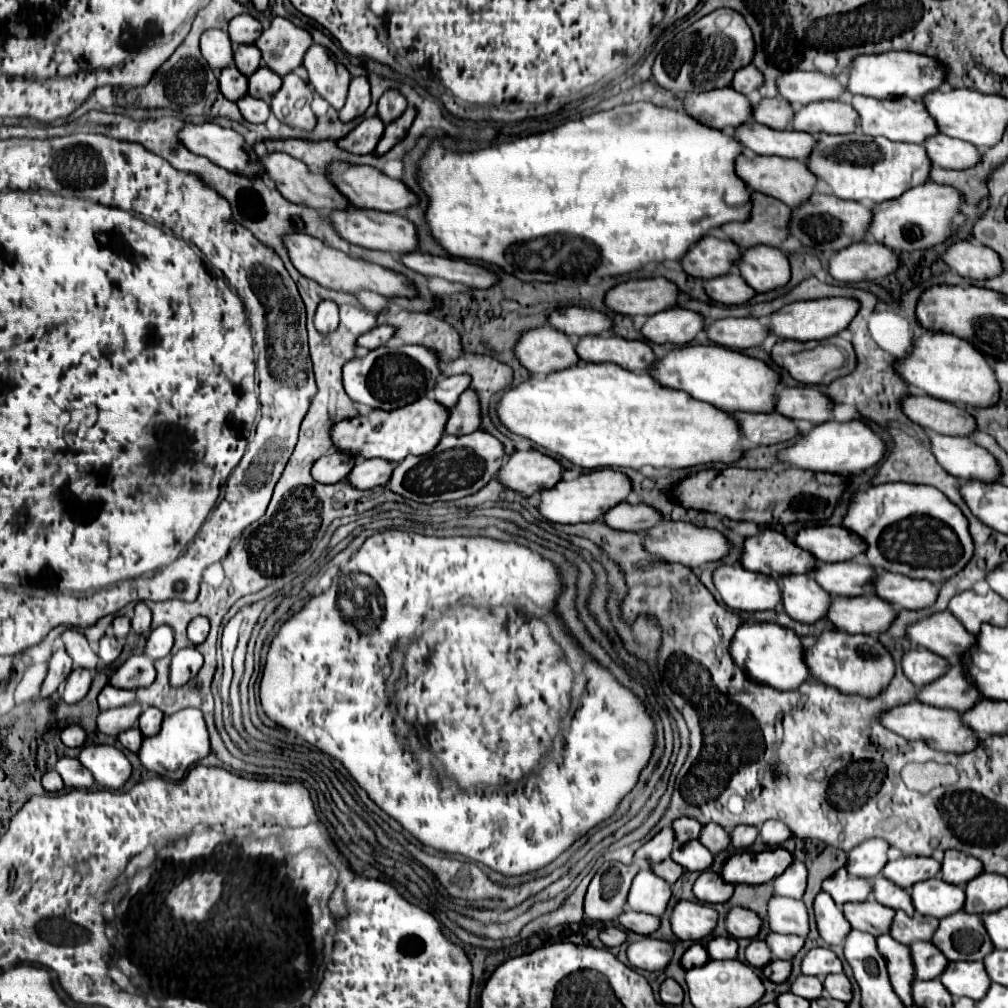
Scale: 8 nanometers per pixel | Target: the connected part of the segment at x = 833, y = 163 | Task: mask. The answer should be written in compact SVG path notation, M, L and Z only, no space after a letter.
M852 132L842 136L818 134L818 144L808 158L808 168L820 180L824 180L838 198L882 204L926 182L932 162L926 158L926 148L922 144L902 144L886 138L872 138L862 132Z

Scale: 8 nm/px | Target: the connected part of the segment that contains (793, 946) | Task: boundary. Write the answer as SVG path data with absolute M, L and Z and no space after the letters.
M770 934L766 938L766 942L768 942L774 958L780 958L780 960L792 960L804 946L802 936L786 936L786 934Z

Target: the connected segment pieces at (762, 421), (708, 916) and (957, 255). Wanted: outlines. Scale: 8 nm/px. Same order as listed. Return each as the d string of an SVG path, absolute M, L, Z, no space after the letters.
M772 412L772 414L734 414L738 416L742 434L746 440L750 440L752 444L780 444L780 442L788 442L792 438L796 438L800 434L798 426L794 424L794 420Z
M678 902L670 916L672 930L682 940L702 940L710 936L718 924L718 912L708 904Z
M956 242L942 254L946 264L964 278L986 280L1002 274L1002 258L988 246L972 242Z

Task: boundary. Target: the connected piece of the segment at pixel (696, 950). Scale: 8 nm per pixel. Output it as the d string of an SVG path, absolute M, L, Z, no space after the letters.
M696 942L696 944L690 946L690 948L686 950L686 954L682 956L682 966L684 966L686 970L690 970L690 968L694 968L694 966L706 964L708 960L710 960L710 956L706 954L706 946Z

